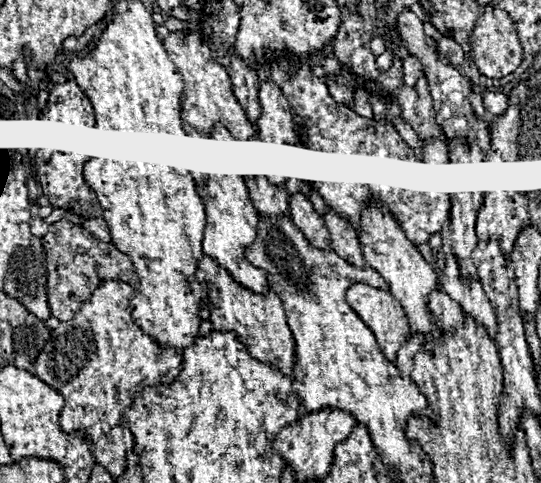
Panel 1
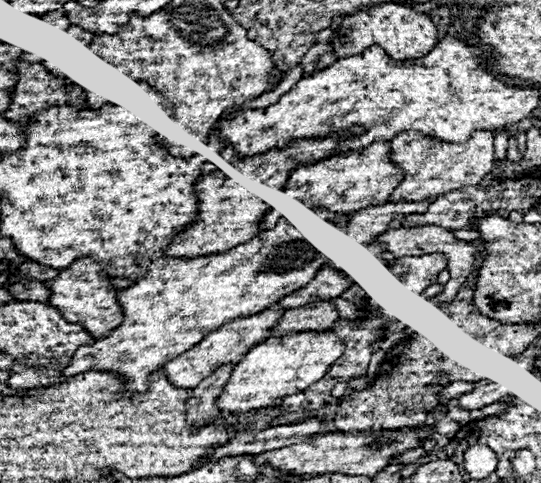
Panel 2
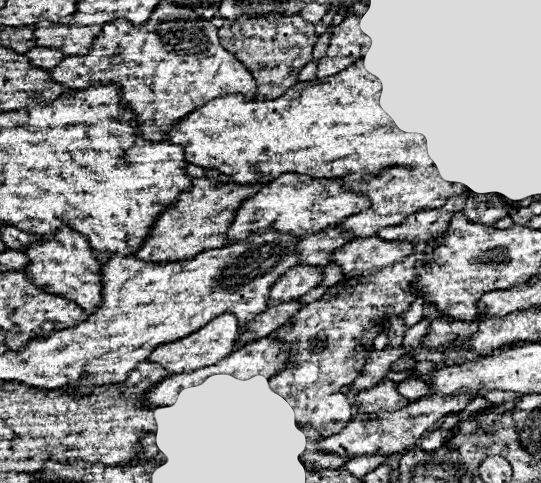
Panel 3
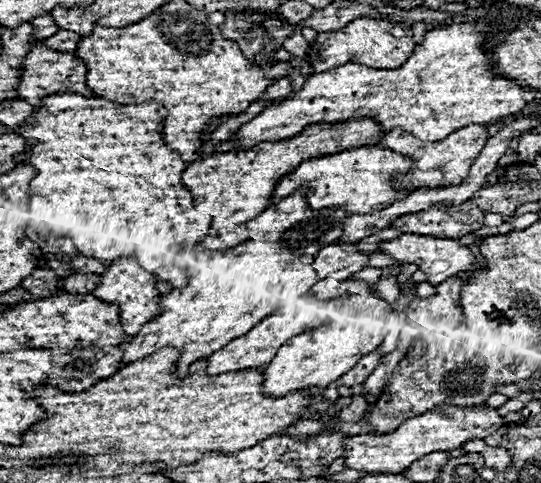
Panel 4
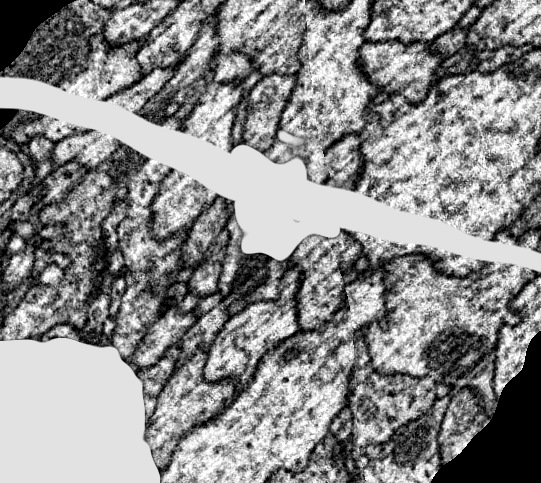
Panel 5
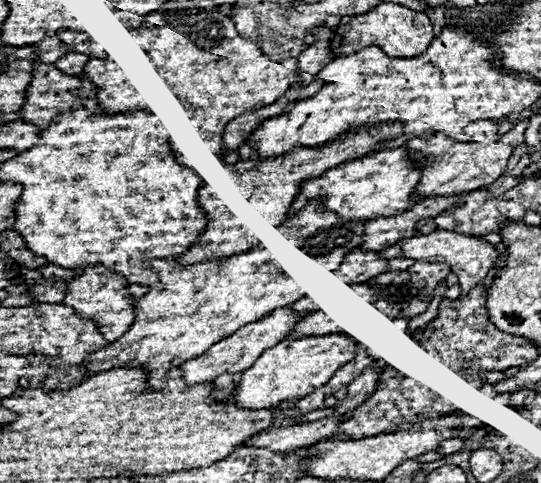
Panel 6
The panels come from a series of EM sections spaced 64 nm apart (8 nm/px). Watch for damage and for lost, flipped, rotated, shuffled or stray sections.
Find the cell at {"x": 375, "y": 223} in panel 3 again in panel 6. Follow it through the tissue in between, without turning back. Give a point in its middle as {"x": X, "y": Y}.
{"x": 455, "y": 168}

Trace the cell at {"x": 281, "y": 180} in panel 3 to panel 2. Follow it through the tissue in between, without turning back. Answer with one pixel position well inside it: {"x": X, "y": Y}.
{"x": 347, "y": 183}

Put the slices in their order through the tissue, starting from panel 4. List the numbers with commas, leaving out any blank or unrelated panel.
4, 6, 2, 5, 1, 3

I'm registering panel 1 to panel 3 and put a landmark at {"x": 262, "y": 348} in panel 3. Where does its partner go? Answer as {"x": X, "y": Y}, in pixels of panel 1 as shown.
{"x": 377, "y": 256}

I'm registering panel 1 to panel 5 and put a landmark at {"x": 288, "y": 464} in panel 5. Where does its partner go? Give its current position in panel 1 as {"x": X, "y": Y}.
{"x": 95, "y": 162}

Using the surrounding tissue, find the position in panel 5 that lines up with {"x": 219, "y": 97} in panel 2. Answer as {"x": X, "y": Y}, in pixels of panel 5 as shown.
{"x": 393, "y": 313}

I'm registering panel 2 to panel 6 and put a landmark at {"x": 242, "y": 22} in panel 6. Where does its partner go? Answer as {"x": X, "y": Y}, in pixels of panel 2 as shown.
{"x": 250, "y": 21}

